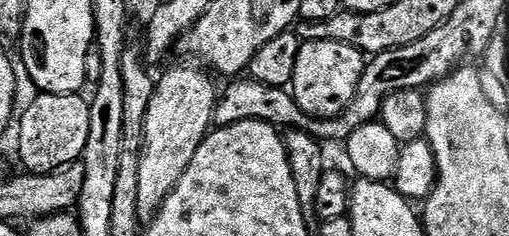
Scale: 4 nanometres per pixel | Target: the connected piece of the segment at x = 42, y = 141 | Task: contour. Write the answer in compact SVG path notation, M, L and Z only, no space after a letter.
M40 93L28 111L18 120L20 125L21 165L31 175L43 175L57 167L67 167L69 163L79 162L88 141L88 117L90 104L81 94L48 95Z

